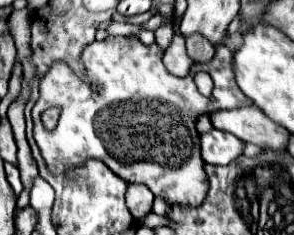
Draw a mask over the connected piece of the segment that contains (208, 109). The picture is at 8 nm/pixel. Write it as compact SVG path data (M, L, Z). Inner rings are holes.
M137 37L93 41L83 51L83 65L87 79L99 85L97 93L91 91L85 79L75 77L67 63L51 67L41 79L41 95L33 107L35 141L51 173L63 175L87 159L99 159L117 177L127 183L147 185L155 197L165 199L171 207L199 207L205 201L209 181L203 169L195 121L199 115L253 105L253 101L239 89L233 71L233 51L223 43L219 43L209 63L195 63L183 79L165 69L163 53L157 43L143 45ZM203 67L215 81L211 97L203 97L193 81ZM49 107L59 109L59 125L53 131L47 131L41 123L41 115Z

